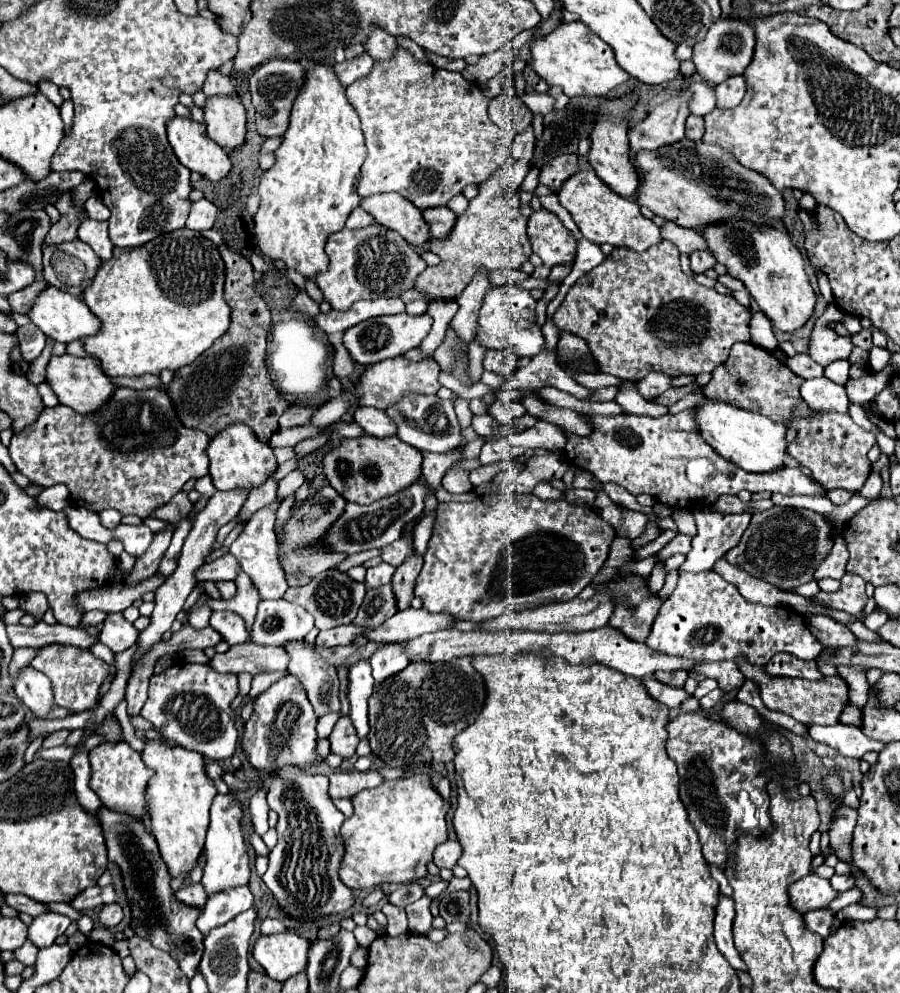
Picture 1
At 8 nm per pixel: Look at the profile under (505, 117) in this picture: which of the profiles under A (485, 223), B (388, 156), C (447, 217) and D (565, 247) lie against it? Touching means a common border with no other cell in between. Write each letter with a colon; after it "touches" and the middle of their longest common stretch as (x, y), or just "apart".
A: touches (524, 129)
B: touches (489, 115)
C: apart
D: apart

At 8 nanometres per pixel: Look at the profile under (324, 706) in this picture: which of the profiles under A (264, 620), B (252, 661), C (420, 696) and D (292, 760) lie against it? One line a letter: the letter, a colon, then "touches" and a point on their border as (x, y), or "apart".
A: touches (292, 640)
B: touches (288, 656)
C: apart
D: touches (306, 693)

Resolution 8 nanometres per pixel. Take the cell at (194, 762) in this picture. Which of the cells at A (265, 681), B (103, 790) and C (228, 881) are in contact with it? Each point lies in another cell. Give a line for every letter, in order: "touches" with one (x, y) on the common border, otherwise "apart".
A: apart
B: touches (145, 790)
C: touches (208, 822)

